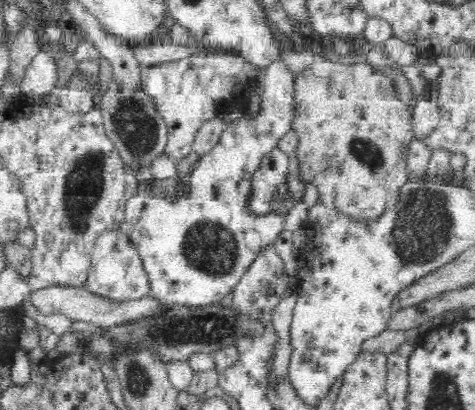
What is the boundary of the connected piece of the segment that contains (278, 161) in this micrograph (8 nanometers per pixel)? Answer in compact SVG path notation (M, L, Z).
M278 147L267 152L260 159L258 168L251 173L249 191L245 198L246 210L256 216L269 214L273 193L284 188L289 175L286 155Z

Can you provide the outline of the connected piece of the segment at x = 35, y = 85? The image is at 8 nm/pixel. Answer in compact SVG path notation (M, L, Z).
M57 50L52 53L40 51L36 54L32 64L26 70L23 81L19 84L23 94L31 99L37 99L54 90L57 78L55 59L66 54L67 52L64 50Z

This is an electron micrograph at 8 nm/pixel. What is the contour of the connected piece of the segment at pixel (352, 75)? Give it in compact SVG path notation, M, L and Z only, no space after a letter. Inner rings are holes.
M288 44L288 48L284 47L281 52L281 58L286 59L286 63L293 69L296 75L296 104L297 116L292 124L292 128L298 131L300 148L298 148L298 156L301 163L301 170L299 178L305 183L312 183L317 187L323 202L329 208L339 211L344 215L350 223L365 224L369 226L376 222L378 218L384 216L386 212L392 210L400 204L401 190L413 179L414 175L408 171L407 167L407 153L406 150L410 146L410 141L414 139L414 131L410 127L410 120L412 119L412 107L396 98L396 92L393 87L393 80L388 76L376 73L376 71L361 60L360 66L340 66L340 64L330 64L327 58L318 54L306 54L305 52L298 53L292 50L292 46Z

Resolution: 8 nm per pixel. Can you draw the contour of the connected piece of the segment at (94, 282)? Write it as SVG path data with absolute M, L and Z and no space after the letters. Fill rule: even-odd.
M119 229L98 236L99 241L93 248L90 274L85 283L93 293L116 299L137 299L147 294L148 279L142 268L142 259L131 245L130 239Z

